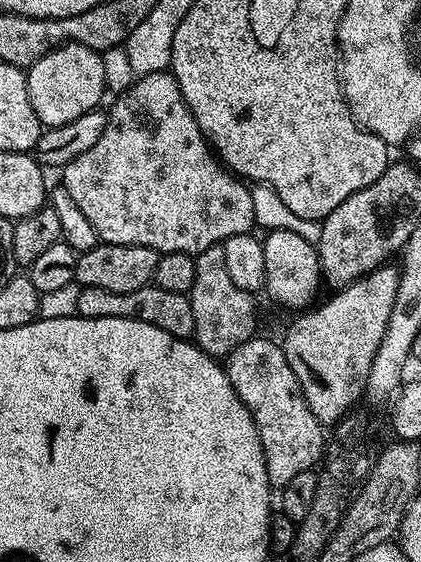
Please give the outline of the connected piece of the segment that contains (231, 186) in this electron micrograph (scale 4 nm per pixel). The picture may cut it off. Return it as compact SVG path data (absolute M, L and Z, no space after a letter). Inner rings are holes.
M171 70L150 73L137 78L135 82L136 84L113 107L110 107L108 124L106 129L102 129L102 137L98 137L98 142L92 148L86 149L86 153L82 153L82 157L74 157L74 161L70 161L62 168L64 187L68 190L73 205L80 210L81 217L96 230L97 236L95 238L101 243L142 245L161 253L169 251L170 253L186 253L195 257L211 246L223 244L224 240L230 237L249 234L251 228L256 225L252 192L247 186L244 188L245 184L233 172L229 171L214 154L208 140L198 129L198 121L194 121L194 117L182 97L178 81L172 76Z

